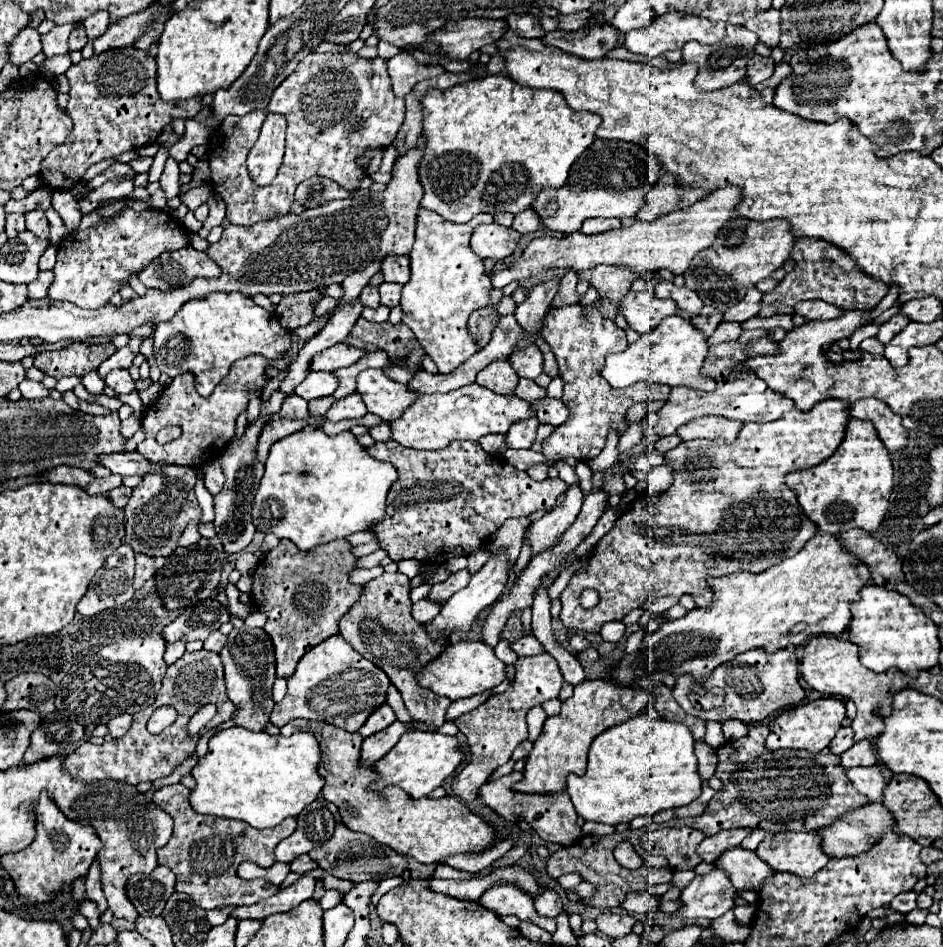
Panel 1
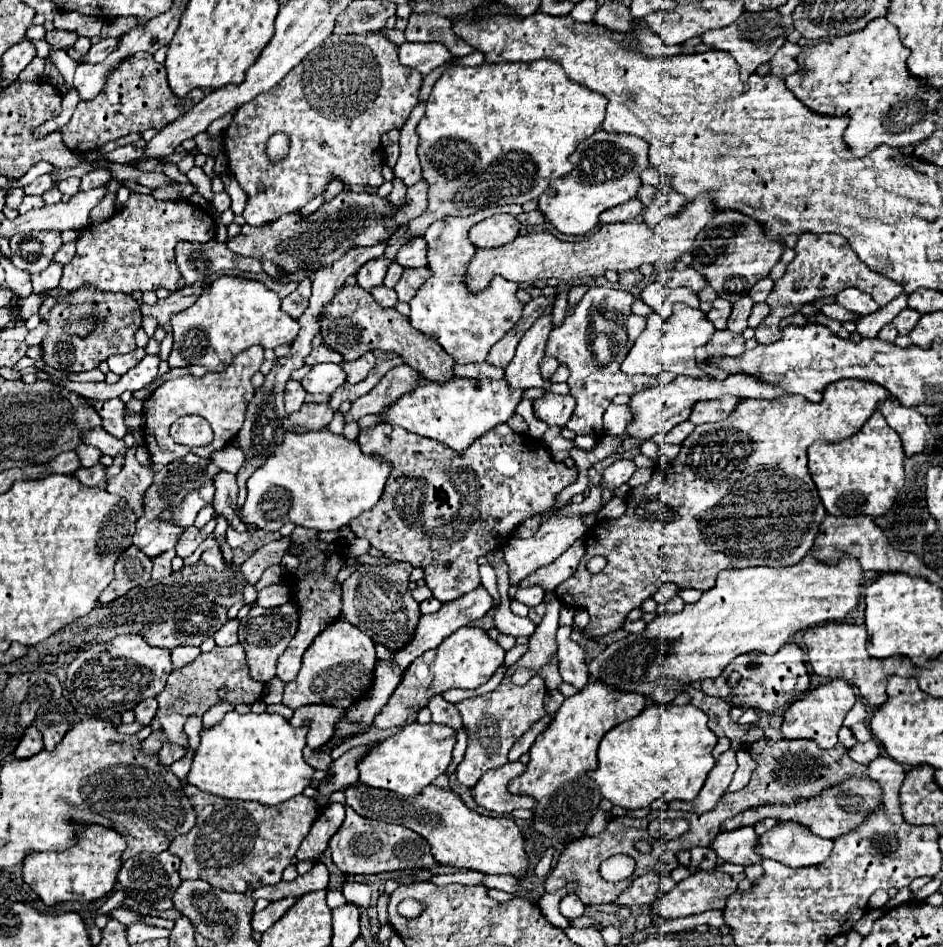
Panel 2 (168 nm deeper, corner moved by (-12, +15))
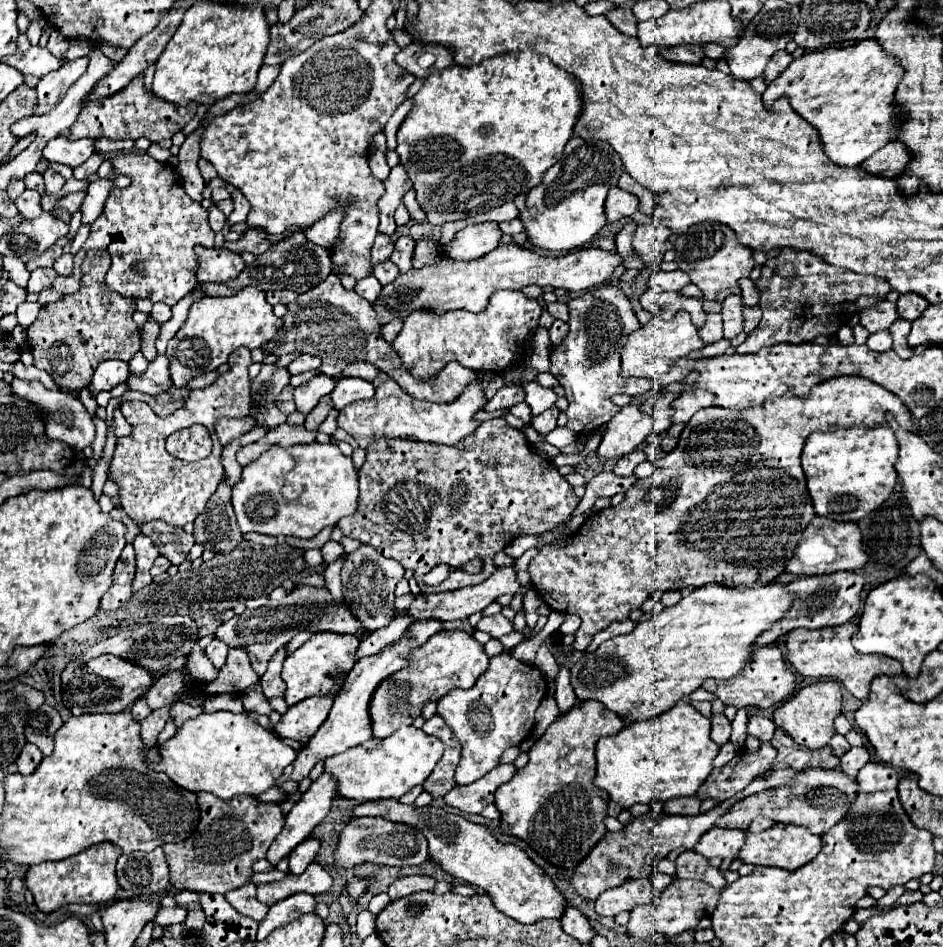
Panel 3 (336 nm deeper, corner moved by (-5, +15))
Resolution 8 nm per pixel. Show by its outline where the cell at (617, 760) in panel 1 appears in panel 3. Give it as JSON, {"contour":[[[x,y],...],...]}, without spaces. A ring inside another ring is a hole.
{"contour":[[[679,701],[669,711],[647,719],[629,723],[615,737],[603,737],[597,743],[597,775],[595,787],[609,793],[611,801],[619,803],[623,809],[629,809],[635,803],[651,803],[651,801],[667,801],[673,797],[689,797],[695,795],[699,785],[709,777],[713,769],[713,759],[717,757],[719,745],[709,737],[711,721],[703,717],[697,709],[693,709],[687,701]]]}

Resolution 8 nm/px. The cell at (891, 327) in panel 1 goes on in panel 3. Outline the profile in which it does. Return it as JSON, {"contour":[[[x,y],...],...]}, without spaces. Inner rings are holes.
{"contour":[[[897,319],[893,325],[891,325],[891,337],[893,337],[893,349],[899,357],[903,359],[909,359],[913,357],[912,348],[907,345],[907,335],[909,335],[909,321],[903,321],[903,319]]]}

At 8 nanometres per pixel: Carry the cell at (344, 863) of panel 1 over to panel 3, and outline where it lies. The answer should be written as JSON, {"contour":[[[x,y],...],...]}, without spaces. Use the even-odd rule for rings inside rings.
{"contour":[[[357,817],[351,823],[347,823],[335,851],[337,867],[353,867],[365,861],[403,867],[403,865],[421,865],[427,859],[429,859],[427,839],[419,829],[403,823],[391,823],[383,817]]]}

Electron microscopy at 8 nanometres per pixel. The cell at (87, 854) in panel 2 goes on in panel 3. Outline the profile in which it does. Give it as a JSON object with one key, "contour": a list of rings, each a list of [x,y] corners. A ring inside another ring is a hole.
{"contour":[[[99,843],[93,845],[85,851],[81,851],[75,857],[63,859],[63,861],[55,861],[55,863],[39,863],[29,867],[27,871],[27,887],[33,893],[35,905],[39,907],[39,911],[43,913],[51,913],[57,911],[63,905],[69,903],[87,903],[87,905],[107,905],[115,899],[119,883],[115,877],[115,865],[117,865],[117,857],[121,855],[121,849],[113,843]]]}

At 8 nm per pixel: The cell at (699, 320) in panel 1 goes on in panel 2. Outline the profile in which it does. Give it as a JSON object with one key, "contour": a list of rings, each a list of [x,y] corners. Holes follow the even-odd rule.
{"contour":[[[718,297],[712,305],[714,305],[714,307],[712,307],[710,313],[706,313],[706,317],[714,323],[716,329],[726,329],[726,321],[728,321],[728,317],[730,317],[732,303],[726,301],[726,299],[720,299],[720,297]]]}

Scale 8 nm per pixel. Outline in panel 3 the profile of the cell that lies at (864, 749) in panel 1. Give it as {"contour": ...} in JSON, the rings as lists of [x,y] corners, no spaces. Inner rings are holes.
{"contour":[[[851,747],[843,757],[841,757],[841,763],[839,763],[839,769],[849,775],[849,777],[855,777],[859,773],[859,769],[863,765],[869,763],[869,751],[865,747]]]}

